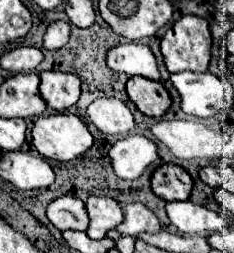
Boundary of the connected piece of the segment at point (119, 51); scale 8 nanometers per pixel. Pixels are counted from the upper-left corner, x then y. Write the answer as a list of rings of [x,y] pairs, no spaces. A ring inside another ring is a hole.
[[[129,42],[115,46],[107,52],[107,64],[115,72],[127,72],[129,76],[143,76],[149,80],[161,80],[157,60],[149,46]]]

